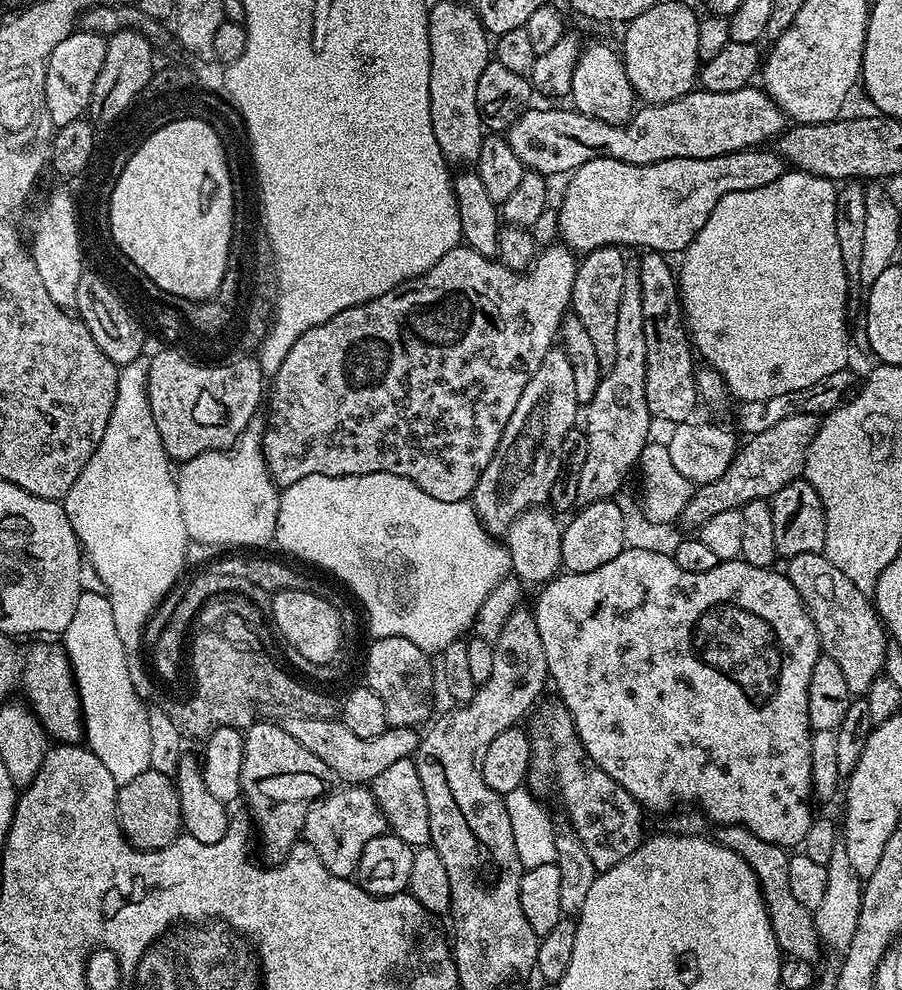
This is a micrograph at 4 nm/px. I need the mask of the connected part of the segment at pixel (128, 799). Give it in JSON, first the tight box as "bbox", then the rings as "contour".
{"bbox":[116,770,181,851],"contour":[[[149,770],[138,774],[130,782],[119,785],[116,793],[116,817],[124,838],[134,848],[144,851],[158,850],[170,846],[177,836],[181,835],[180,795],[176,789],[176,781],[164,772]]]}

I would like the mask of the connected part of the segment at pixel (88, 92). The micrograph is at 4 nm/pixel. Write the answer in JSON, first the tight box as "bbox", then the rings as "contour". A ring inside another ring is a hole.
{"bbox":[44,30,107,129],"contour":[[[77,30],[54,46],[46,66],[44,93],[46,110],[50,110],[50,118],[57,129],[87,113],[88,103],[94,94],[94,82],[98,82],[98,70],[102,70],[102,61],[106,59],[107,45],[105,37]]]}

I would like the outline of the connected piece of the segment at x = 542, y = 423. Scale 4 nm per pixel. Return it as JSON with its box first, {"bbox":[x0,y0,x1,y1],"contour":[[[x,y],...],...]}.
{"bbox":[470,346,578,538],"contour":[[[554,346],[546,354],[546,358],[542,358],[542,366],[538,366],[538,370],[534,370],[534,378],[530,378],[530,382],[526,382],[526,390],[522,390],[522,398],[518,398],[518,406],[514,406],[514,414],[510,414],[510,422],[506,422],[506,430],[502,430],[502,438],[498,442],[498,450],[494,450],[494,458],[490,458],[490,466],[486,466],[486,470],[482,470],[482,478],[478,478],[478,486],[474,486],[470,503],[472,509],[476,512],[476,516],[480,519],[480,525],[483,526],[485,532],[493,538],[503,537],[509,526],[515,519],[528,509],[539,509],[541,506],[549,503],[552,487],[556,481],[556,474],[562,459],[562,449],[565,447],[568,439],[568,433],[573,431],[576,420],[576,411],[578,405],[574,398],[574,374],[570,367],[570,358],[566,358],[564,349]]]}

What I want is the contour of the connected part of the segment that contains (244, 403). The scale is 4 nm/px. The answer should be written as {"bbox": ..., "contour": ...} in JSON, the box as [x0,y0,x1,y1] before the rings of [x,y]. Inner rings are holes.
{"bbox":[148,352,265,462],"contour":[[[164,352],[160,360],[150,360],[148,372],[148,396],[150,411],[161,435],[162,446],[172,462],[185,462],[203,452],[228,450],[247,428],[250,420],[257,415],[258,407],[265,399],[260,394],[260,372],[257,364],[231,364],[231,366],[198,366],[188,364],[181,356]]]}

